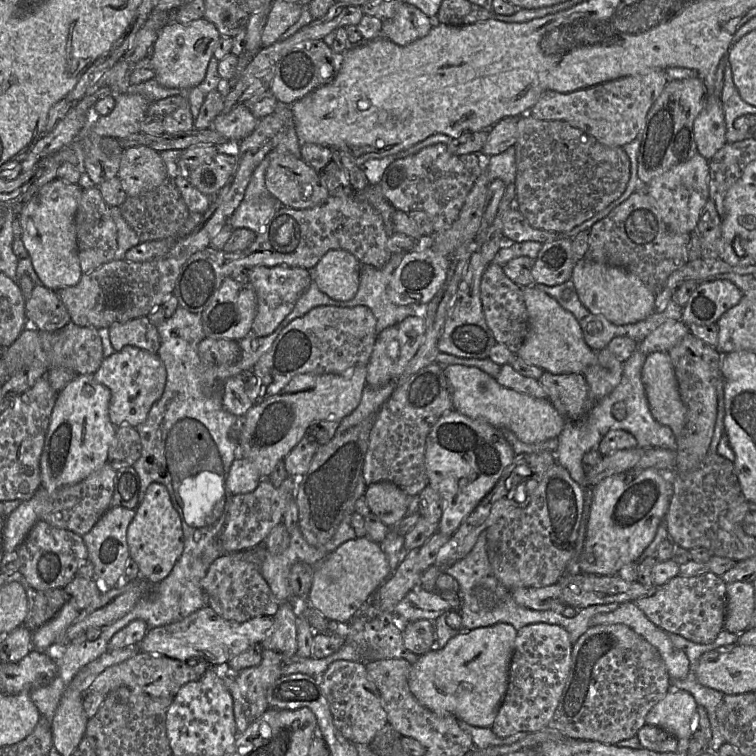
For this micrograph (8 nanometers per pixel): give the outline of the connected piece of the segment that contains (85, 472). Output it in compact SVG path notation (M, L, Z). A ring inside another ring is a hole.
M81 374L58 393L40 457L41 487L52 492L66 485L76 484L99 470L108 462L108 451L116 428L109 417L110 390L97 382L93 374Z

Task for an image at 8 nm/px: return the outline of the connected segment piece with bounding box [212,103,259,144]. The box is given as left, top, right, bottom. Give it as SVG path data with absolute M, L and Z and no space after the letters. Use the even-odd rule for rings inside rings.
M244 103L237 105L228 113L220 114L214 120L212 128L232 144L237 144L255 130L258 121Z

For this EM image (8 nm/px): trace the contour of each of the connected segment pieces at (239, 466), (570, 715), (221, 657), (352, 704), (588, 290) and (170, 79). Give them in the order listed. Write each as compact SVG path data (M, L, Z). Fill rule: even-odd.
M240 455L231 464L226 488L232 495L246 494L254 491L261 480L262 477L256 466Z
M624 624L599 625L590 627L572 646L569 673L560 696L555 713L547 728L557 730L565 737L597 741L604 744L616 745L622 740L627 740L637 735L637 732L645 725L645 716L668 692L670 678L665 664L657 649L648 643L642 636L634 632Z
M206 605L179 621L150 628L138 646L141 652L184 662L193 658L203 658L211 665L225 667L236 655L255 644L261 644L272 628L271 616L258 616L245 622L236 622L224 619Z
M334 661L319 677L319 686L329 704L335 727L353 744L370 744L377 733L388 724L380 693L369 679L363 663Z
M584 257L576 262L571 279L582 304L593 314L602 315L613 324L633 324L656 312L655 294L637 276L622 268Z
M205 18L180 24L169 22L163 27L154 42L151 63L154 79L163 87L190 90L198 86L207 73L207 68L221 38L216 27Z

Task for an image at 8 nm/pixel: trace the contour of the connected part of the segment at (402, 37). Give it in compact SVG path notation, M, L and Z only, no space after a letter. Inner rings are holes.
M401 1L395 15L383 21L382 36L399 46L406 46L425 37L433 25L434 19L417 7Z

